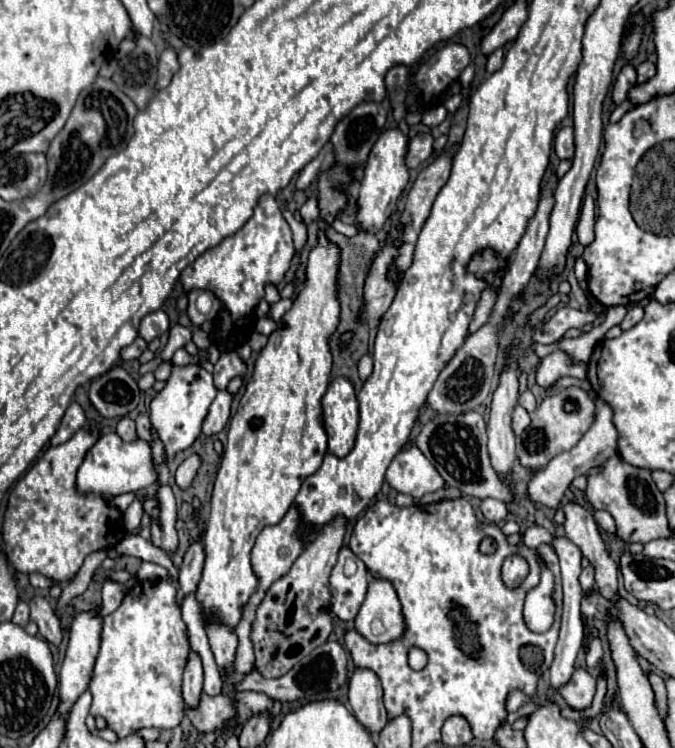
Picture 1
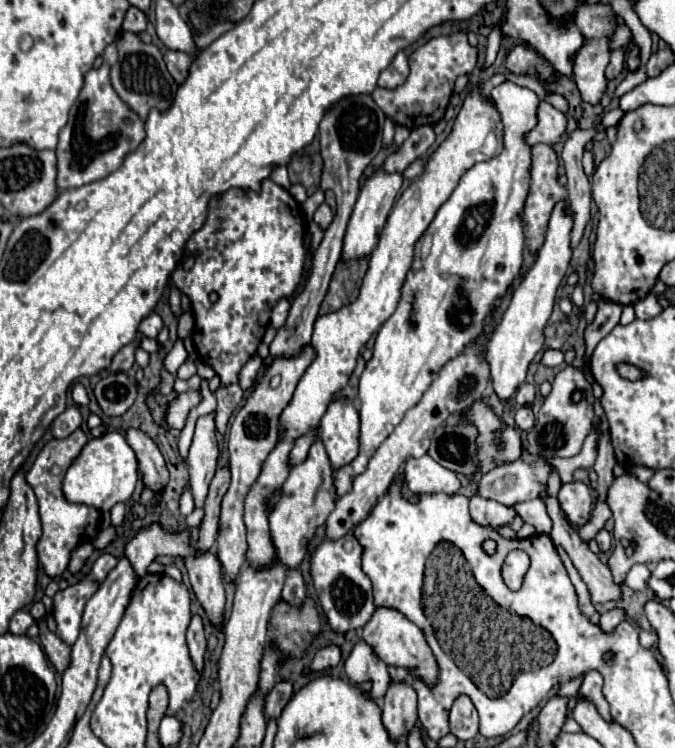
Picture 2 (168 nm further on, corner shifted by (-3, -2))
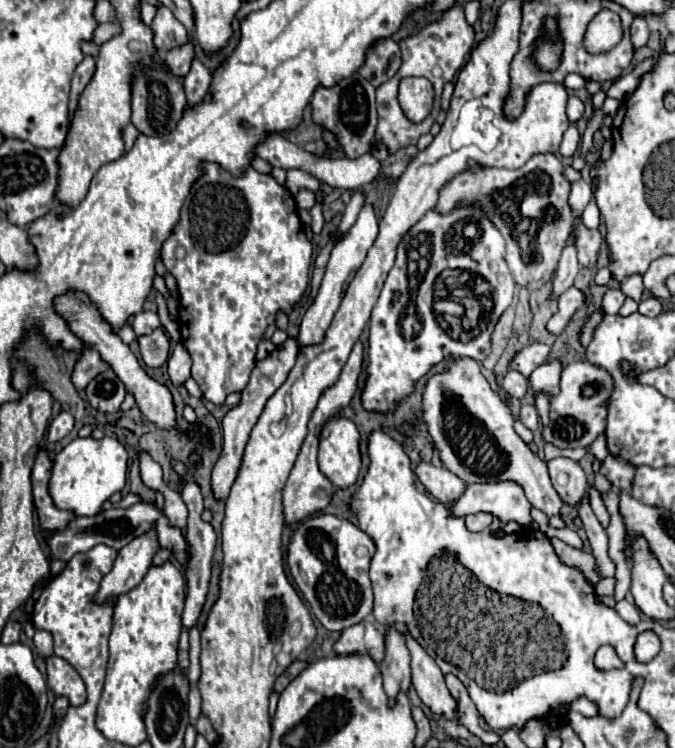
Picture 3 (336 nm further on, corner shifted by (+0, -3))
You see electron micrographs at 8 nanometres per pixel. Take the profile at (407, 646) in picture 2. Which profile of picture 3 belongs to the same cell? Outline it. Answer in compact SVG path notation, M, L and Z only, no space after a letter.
M405 630L403 636L411 652L413 686L419 698L433 714L441 714L445 720L457 720L457 702L451 698L445 686L443 672L439 670L435 660L421 648L421 644L409 634L409 630Z

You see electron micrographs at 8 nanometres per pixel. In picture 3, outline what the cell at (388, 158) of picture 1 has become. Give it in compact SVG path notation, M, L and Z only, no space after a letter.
M365 204L361 208L359 216L357 216L357 222L343 234L343 240L339 240L335 244L335 248L331 250L331 256L329 256L329 262L327 262L327 268L325 268L325 276L323 276L323 282L321 282L321 288L319 288L319 294L313 300L313 304L307 308L307 312L303 316L303 322L301 322L301 328L299 328L297 340L301 342L301 346L305 346L305 344L319 344L323 340L325 330L329 328L329 324L333 320L333 314L337 312L349 282L355 278L357 270L361 268L361 264L363 264L369 248L373 246L377 234L379 234L379 220L375 216L373 206Z

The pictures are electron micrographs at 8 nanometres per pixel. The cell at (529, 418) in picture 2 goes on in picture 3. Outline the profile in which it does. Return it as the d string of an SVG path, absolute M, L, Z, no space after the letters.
M523 404L521 410L519 410L519 420L521 420L523 426L527 426L529 430L535 430L535 428L539 426L539 416L537 416L535 406L531 406L531 404Z

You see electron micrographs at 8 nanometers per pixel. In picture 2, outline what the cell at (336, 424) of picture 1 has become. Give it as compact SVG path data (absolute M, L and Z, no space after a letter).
M334 399L320 421L320 437L326 445L332 469L352 463L360 447L360 417L350 399Z

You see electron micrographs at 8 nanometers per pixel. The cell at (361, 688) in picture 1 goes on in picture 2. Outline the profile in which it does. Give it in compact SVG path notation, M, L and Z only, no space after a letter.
M358 641L350 655L344 661L346 675L352 683L362 683L362 681L372 681L372 699L382 699L384 691L388 689L390 675L388 675L388 665L368 647L368 643Z

